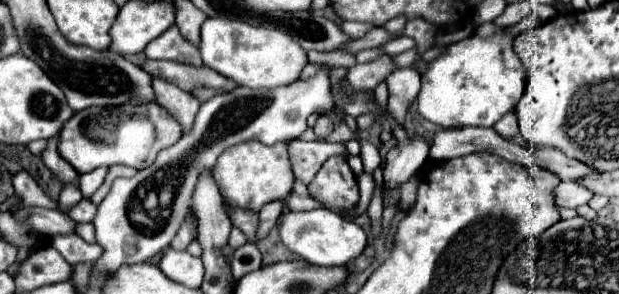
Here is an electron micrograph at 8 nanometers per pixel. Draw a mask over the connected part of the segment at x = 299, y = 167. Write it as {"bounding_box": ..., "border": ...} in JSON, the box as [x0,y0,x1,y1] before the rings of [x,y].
{"bounding_box":[287,140,349,184],"border":[[[291,140],[287,144],[291,166],[297,178],[301,178],[305,184],[309,184],[315,176],[315,172],[321,168],[321,164],[327,160],[327,156],[349,156],[345,144],[331,144],[323,140],[305,142],[305,140]]]}

